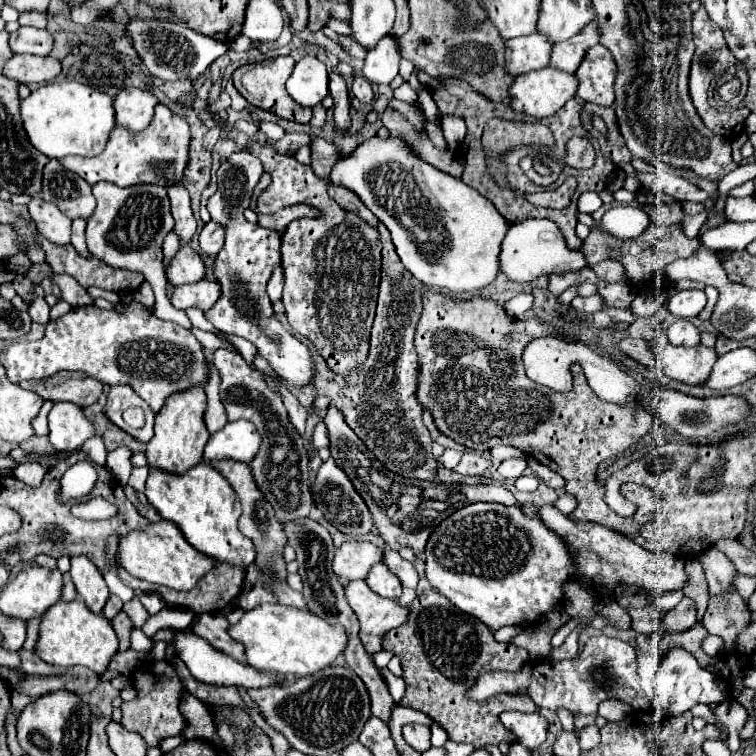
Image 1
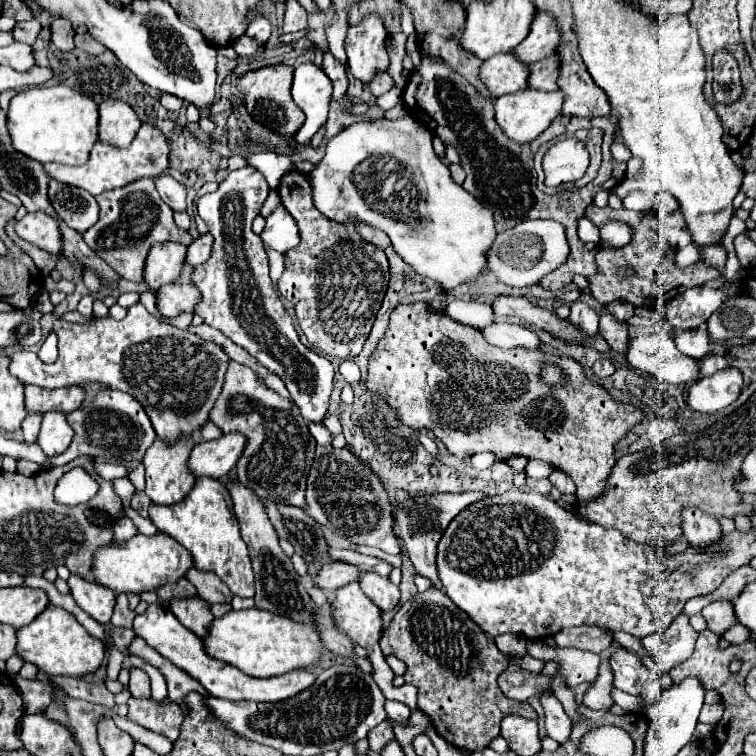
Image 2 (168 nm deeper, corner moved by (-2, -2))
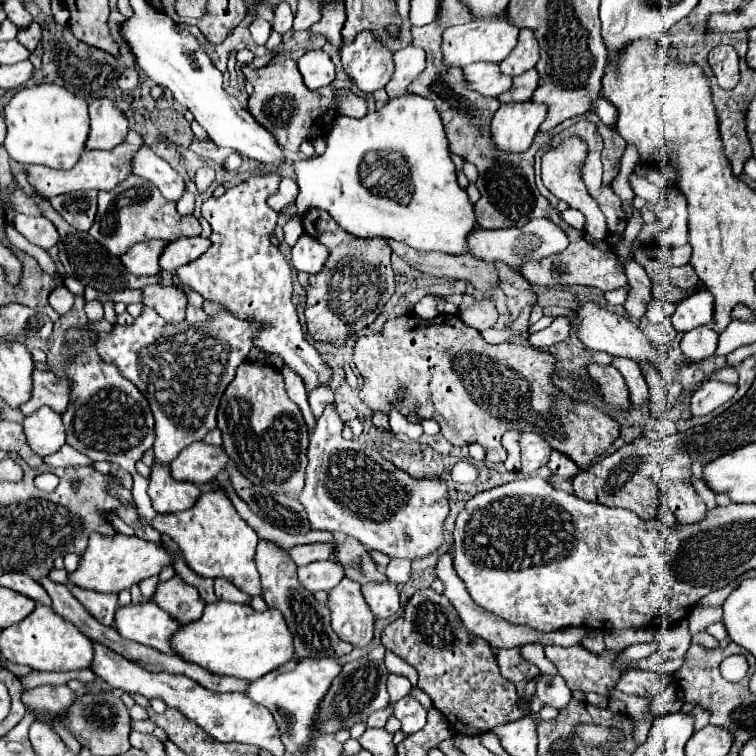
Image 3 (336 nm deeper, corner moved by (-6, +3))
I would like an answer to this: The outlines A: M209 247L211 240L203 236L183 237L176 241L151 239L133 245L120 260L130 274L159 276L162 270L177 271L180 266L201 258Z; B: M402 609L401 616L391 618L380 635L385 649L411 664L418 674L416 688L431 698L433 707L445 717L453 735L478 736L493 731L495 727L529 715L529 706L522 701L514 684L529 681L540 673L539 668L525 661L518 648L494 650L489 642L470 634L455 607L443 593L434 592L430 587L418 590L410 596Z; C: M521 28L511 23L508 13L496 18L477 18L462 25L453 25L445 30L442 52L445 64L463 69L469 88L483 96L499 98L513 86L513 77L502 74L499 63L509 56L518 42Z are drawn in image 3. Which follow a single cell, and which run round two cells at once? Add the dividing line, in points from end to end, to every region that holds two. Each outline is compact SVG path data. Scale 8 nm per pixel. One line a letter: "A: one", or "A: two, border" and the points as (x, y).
A: two, border (170, 241), (159, 258), (159, 264), (162, 269)
B: two, border (496, 650), (496, 662), (500, 673), (513, 684)
C: two, border (498, 63), (496, 61), (476, 61), (468, 63), (462, 68)

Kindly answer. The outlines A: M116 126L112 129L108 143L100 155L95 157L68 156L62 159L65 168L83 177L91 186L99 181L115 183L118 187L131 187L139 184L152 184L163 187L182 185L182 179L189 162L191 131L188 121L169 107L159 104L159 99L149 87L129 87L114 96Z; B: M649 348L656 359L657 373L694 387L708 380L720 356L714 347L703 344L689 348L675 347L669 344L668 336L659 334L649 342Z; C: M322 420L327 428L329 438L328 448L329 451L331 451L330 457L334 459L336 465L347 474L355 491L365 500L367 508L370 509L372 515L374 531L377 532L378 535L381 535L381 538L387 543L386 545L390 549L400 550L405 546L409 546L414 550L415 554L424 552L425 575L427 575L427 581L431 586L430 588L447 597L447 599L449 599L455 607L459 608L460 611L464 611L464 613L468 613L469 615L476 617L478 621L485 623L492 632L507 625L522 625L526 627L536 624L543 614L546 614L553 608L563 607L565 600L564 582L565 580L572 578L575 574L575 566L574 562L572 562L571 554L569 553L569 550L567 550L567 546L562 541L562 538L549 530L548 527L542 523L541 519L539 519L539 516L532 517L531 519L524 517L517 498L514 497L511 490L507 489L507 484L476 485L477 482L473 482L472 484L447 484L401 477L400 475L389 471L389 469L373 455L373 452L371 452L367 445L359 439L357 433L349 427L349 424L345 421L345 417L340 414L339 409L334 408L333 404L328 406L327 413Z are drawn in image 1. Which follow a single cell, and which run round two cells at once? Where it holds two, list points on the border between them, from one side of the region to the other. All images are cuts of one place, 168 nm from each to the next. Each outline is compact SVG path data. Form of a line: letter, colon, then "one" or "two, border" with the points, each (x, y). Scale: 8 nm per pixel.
A: two, border (160, 104), (154, 108), (154, 114), (148, 124), (138, 131), (116, 125)
B: one
C: two, border (517, 504), (479, 501), (455, 510), (430, 533), (424, 544), (424, 551)

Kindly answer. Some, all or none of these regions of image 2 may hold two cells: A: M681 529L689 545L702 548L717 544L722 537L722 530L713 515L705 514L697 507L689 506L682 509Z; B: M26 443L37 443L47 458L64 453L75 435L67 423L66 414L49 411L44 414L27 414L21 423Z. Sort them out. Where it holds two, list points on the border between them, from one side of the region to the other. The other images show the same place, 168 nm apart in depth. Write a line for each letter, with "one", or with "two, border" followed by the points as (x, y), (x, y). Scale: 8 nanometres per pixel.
A: one
B: two, border (42, 414), (39, 428), (36, 442)

